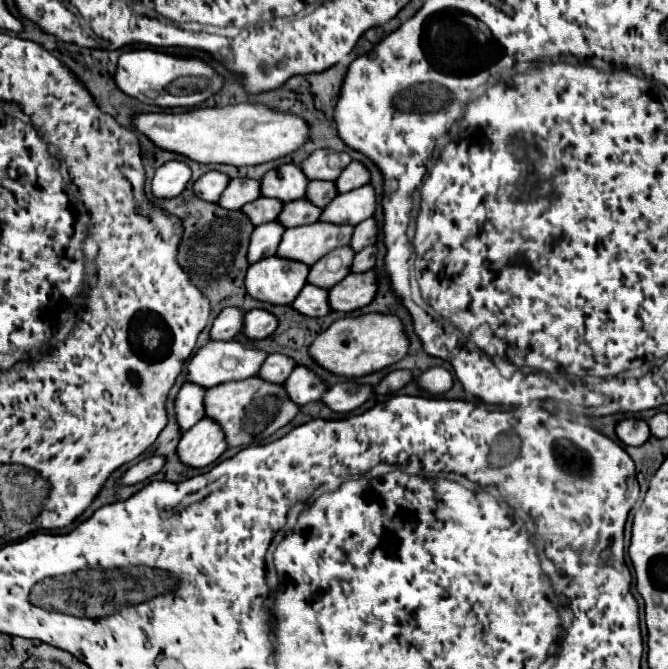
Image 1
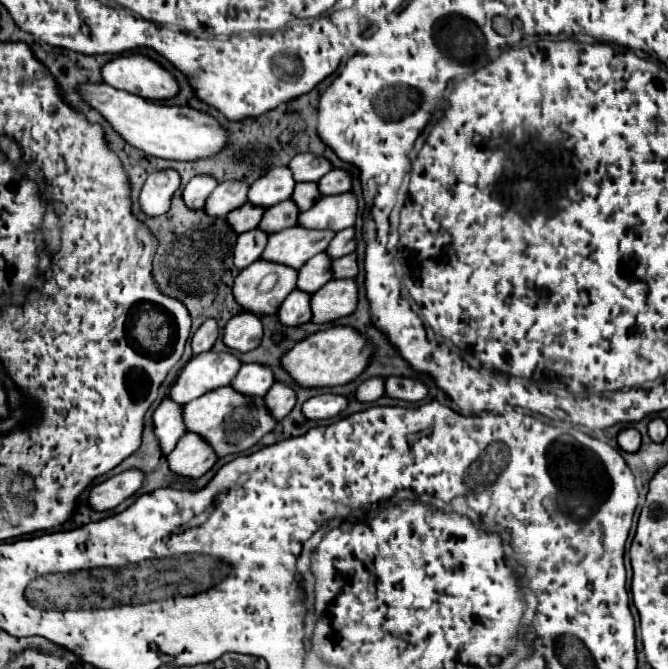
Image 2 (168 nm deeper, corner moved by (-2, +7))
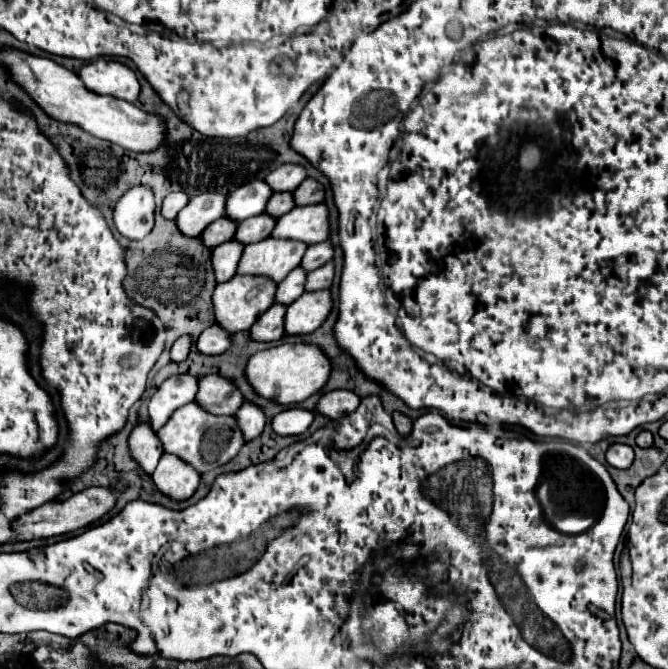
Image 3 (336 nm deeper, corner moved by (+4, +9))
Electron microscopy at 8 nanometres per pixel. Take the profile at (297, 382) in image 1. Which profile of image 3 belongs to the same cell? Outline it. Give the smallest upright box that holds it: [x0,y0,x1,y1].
[236,403,266,443]

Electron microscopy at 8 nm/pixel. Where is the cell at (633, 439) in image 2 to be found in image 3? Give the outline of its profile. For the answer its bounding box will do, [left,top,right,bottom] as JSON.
[606,443,634,469]

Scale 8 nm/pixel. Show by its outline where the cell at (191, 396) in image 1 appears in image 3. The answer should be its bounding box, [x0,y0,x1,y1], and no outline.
[128,423,162,475]

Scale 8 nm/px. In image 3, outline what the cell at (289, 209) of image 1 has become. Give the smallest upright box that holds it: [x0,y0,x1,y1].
[234,213,276,245]

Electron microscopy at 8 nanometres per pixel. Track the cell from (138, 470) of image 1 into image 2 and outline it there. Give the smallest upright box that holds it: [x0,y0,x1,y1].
[88,471,142,511]

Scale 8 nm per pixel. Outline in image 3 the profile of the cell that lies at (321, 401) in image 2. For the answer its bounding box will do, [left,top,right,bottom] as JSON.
[270,409,314,437]

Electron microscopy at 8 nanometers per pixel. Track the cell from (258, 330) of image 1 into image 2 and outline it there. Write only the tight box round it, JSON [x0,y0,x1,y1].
[224,311,262,351]

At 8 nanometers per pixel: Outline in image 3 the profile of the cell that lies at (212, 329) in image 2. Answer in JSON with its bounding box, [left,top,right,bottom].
[170,337,192,363]

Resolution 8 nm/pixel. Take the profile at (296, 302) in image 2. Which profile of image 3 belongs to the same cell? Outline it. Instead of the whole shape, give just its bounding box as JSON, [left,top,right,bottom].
[250,305,284,343]

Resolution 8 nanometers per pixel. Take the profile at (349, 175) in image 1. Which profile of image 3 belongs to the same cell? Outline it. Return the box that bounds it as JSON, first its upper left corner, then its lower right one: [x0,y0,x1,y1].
[292,179,324,205]

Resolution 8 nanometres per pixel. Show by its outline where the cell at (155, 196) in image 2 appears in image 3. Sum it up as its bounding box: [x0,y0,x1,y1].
[114,185,154,241]

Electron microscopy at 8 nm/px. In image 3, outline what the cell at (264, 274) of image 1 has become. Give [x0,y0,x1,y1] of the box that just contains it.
[212,275,276,335]

